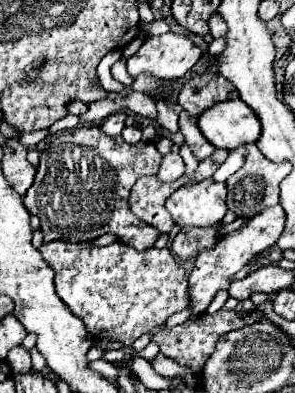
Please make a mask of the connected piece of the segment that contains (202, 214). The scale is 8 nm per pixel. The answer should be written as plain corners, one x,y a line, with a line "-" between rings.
212,178
188,182
172,192
166,210
178,226
214,226
222,222
226,206
226,184

